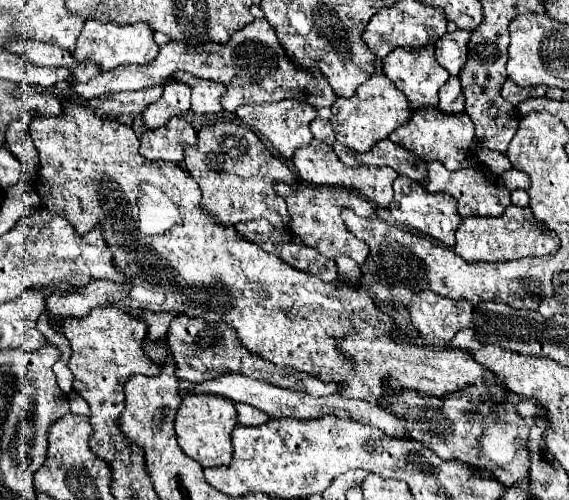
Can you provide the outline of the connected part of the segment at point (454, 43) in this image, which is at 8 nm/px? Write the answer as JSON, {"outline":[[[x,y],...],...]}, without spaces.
{"outline":[[[455,30],[453,34],[443,34],[441,40],[435,44],[435,58],[437,62],[451,74],[459,76],[465,60],[467,60],[467,42],[471,32]]]}

